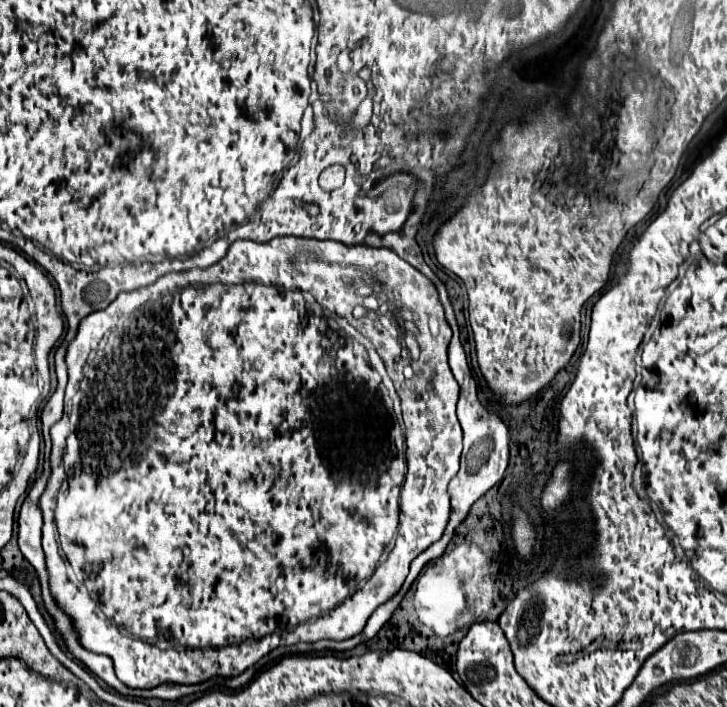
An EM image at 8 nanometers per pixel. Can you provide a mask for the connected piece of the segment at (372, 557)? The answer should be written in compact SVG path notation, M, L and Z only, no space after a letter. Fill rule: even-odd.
M274 237L274 239L270 239L270 241L268 241L268 243L256 243L256 241L236 241L236 243L232 243L232 245L230 245L230 249L228 249L228 253L226 253L226 257L224 257L224 259L220 259L220 261L218 261L218 263L216 263L216 265L214 265L214 267L208 267L208 269L206 269L206 271L204 271L204 269L192 269L192 271L182 271L182 273L166 273L166 275L162 275L162 277L160 277L160 279L158 279L158 281L156 281L156 283L152 283L152 285L148 285L148 287L140 287L140 289L134 289L134 291L126 291L126 293L120 293L120 295L118 295L118 297L116 297L116 301L112 301L112 303L110 303L110 305L108 305L108 307L106 307L106 309L104 309L104 311L94 311L94 313L90 313L90 315L88 315L88 317L84 317L84 319L82 319L82 321L80 321L80 327L78 327L78 333L76 333L76 337L74 337L74 339L72 339L72 343L70 343L70 345L68 345L68 349L66 349L66 367L68 367L68 384L67 384L67 387L66 387L66 391L65 391L65 400L64 400L64 404L65 404L65 405L64 405L64 414L63 414L63 416L62 416L62 418L61 418L61 420L60 420L60 421L58 421L58 422L57 422L57 423L56 423L56 424L55 424L55 425L53 425L53 427L52 427L52 428L51 428L51 430L50 430L50 436L51 436L51 440L52 440L52 450L51 450L51 455L50 455L50 464L51 464L51 476L50 476L50 483L47 483L47 487L46 487L46 489L45 489L45 491L44 491L44 495L42 495L42 499L40 499L40 507L42 507L42 513L44 513L44 527L42 527L42 547L44 547L44 553L46 553L46 565L48 565L48 573L50 573L50 589L52 589L52 593L54 593L54 599L56 599L56 603L58 603L58 605L60 605L60 607L62 607L62 609L64 609L64 611L66 611L66 613L68 613L68 615L70 615L70 617L72 617L72 619L74 619L74 625L76 625L76 629L78 629L78 633L80 633L80 641L82 641L82 645L84 645L84 647L86 647L86 649L90 649L90 651L94 651L94 653L104 653L104 655L108 655L108 657L110 657L110 659L112 659L112 661L114 661L114 669L116 669L116 677L118 677L118 679L120 679L120 681L122 681L122 683L124 683L124 685L128 685L128 687L138 687L138 689L154 689L154 687L158 687L158 685L162 685L162 683L180 683L180 685L192 685L192 683L202 683L202 681L208 681L208 679L212 679L212 677L236 677L236 675L240 675L240 673L242 673L242 671L244 671L244 669L248 669L248 667L250 667L250 665L254 665L254 663L256 663L256 661L258 661L258 659L260 659L260 657L264 657L264 655L268 655L268 653L270 653L270 651L272 651L272 649L276 649L276 647L280 647L280 645L284 645L284 641L262 641L262 639L264 639L264 637L266 637L266 635L274 635L274 633L280 633L280 635L282 635L282 637L284 637L284 635L288 635L288 633L294 633L294 641L286 641L286 645L294 645L294 643L296 643L296 641L304 641L304 643L316 643L316 641L320 641L320 639L332 639L332 641L344 641L344 639L350 639L350 637L354 637L354 635L358 635L358 633L362 633L362 629L364 629L364 625L366 625L366 621L368 621L368 617L370 617L370 615L372 615L372 613L374 613L374 609L376 609L376 607L378 607L378 605L382 605L382 603L384 603L384 601L388 601L388 599L390 599L390 597L392 597L392 595L394 595L394 593L396 593L396 591L398 591L398 589L400 589L400 585L402 585L402 581L404 581L404 579L406 579L406 573L408 573L408 569L410 569L410 563L412 563L412 561L414 561L414 557L418 557L418 555L420 555L420 553L422 553L422 551L424 551L424 549L428 549L428 547L430 547L430 543L434 543L434 541L438 541L438 539L440 539L440 537L442 537L442 531L444 531L444 527L446 527L446 523L448 523L448 515L450 515L450 497L448 497L448 491L446 491L446 487L448 487L448 483L450 483L450 479L452 479L452 475L454 475L454 473L456 473L456 471L458 471L458 461L460 461L460 451L462 451L462 429L460 429L460 423L458 423L458 417L456 417L456 401L458 401L458 393L460 393L460 387L458 387L458 383L456 383L456 379L454 379L454 375L452 375L452 371L450 371L450 367L448 367L448 355L446 355L446 349L448 349L448 343L450 343L450 337L452 337L452 329L450 329L450 325L448 325L448 323L446 323L446 319L444 319L444 309L442 309L442 305L440 305L440 301L438 301L438 291L436 291L436 287L434 287L434 283L432 283L432 281L430 281L430 279L428 279L428 277L424 277L424 275L422 275L422 273L420 273L420 271L418 271L418 269L414 269L414 267L412 267L412 265L410 265L410 263L406 263L406 261L404 261L404 259L400 259L400 257L398 257L398 255L396 255L396 253L394 253L394 251L390 251L390 249L372 249L372 247L364 247L364 245L356 245L356 247L346 247L346 245L342 245L342 243L338 243L338 241L316 241L316 239L302 239L302 237ZM248 281L250 281L250 285L212 285L212 283L248 283ZM190 285L210 285L210 289L184 289L184 287L190 287ZM336 309L352 309L352 315L354 315L354 319L360 319L360 321L362 321L362 325L368 325L368 327L372 327L372 329L380 329L380 333L388 333L388 335L392 335L392 337L394 337L394 335L395 335L395 332L397 332L397 333L398 333L398 332L399 332L399 331L400 331L400 330L401 330L401 331L403 331L403 332L405 332L405 328L404 328L404 324L403 324L403 322L404 322L404 321L405 321L405 320L411 320L411 321L412 321L412 323L414 323L414 325L416 325L416 329L418 329L418 345L420 345L420 359L418 359L418 363L416 363L416 377L412 377L412 379L404 379L404 377L390 377L390 379L392 379L392 381L394 381L394 387L396 387L396 391L398 391L398 395L400 395L400 399L402 399L402 415L404 415L404 425L406 425L406 445L404 445L404 435L402 435L402 433L400 433L400 427L398 427L398 423L396 423L396 417L394 417L394 411L392 411L392 401L390 401L390 397L388 397L388 389L386 389L386 387L384 387L384 385L382 385L382 379L383 379L383 378L384 378L384 376L386 376L386 369L385 369L385 365L384 365L384 363L383 363L383 361L382 361L382 359L381 359L381 358L380 358L380 356L379 356L379 355L378 355L378 353L377 353L377 352L376 352L376 350L375 350L375 348L374 348L374 347L373 347L373 345L372 345L372 342L371 342L371 341L370 341L370 340L369 340L369 339L368 339L368 338L367 338L367 337L366 337L366 336L364 336L364 335L362 335L362 334L361 334L361 333L360 333L360 332L359 332L359 331L358 331L358 330L357 330L357 329L356 329L356 328L355 328L355 327L354 327L354 326L353 326L353 325L351 325L351 324L350 324L350 323L348 323L348 321L350 321L350 315L340 315L340 316L338 316L338 315L336 315L336 314L334 314L334 311L336 311ZM393 545L394 545L394 549L392 549L392 551L390 551L390 555L388 555L388 559L386 559L386 561L384 561L384 563L382 563L382 565L378 565L378 564L379 564L379 563L380 563L380 558L381 558L381 555L382 555L382 553L384 553L384 550L385 550L385 549L386 549L386 548L388 548L388 547L389 547L389 548L391 548L391 546L393 546ZM364 579L368 579L368 581L366 581L366 585L364 585L364 587L360 587L360 589L356 589L356 591L350 591L350 587L352 587L352 585L356 585L356 583L360 583L360 581L364 581Z

